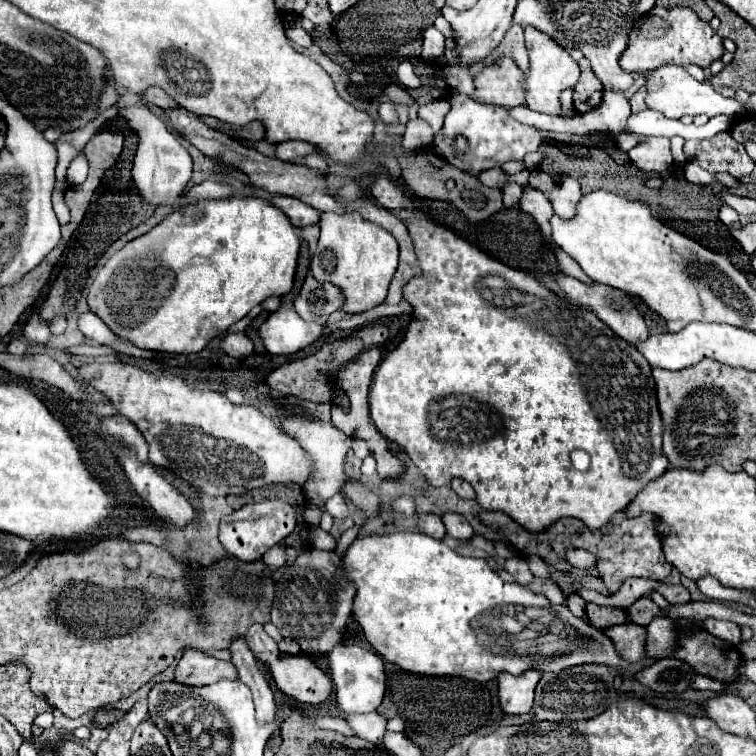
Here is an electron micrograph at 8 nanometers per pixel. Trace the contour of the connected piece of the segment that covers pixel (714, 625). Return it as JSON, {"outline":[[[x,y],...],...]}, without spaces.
{"outline":[[[706,618],[702,622],[702,626],[716,638],[726,640],[730,644],[738,644],[740,642],[740,626],[736,626],[734,622],[726,622],[726,620],[716,620],[716,618]]]}

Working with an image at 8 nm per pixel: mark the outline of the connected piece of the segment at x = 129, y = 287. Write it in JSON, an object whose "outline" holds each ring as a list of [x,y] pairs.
{"outline":[[[226,198],[226,200],[202,200],[196,204],[182,206],[168,214],[162,224],[150,230],[150,236],[144,234],[132,242],[128,242],[124,248],[120,248],[98,272],[96,280],[90,286],[88,292],[88,306],[90,310],[104,320],[108,328],[112,328],[118,336],[130,340],[138,348],[146,350],[158,350],[158,352],[170,352],[170,354],[194,354],[206,348],[208,340],[214,338],[218,332],[228,330],[234,322],[242,320],[254,306],[258,306],[262,300],[270,296],[284,296],[292,290],[294,284],[294,272],[298,264],[298,254],[300,254],[300,238],[280,208],[276,208],[272,202],[264,198]]]}

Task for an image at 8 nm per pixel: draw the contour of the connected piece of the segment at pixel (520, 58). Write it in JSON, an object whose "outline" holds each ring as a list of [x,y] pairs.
{"outline":[[[516,24],[510,26],[508,32],[504,34],[504,40],[492,50],[492,56],[484,58],[482,62],[472,64],[472,66],[468,68],[468,72],[470,72],[472,76],[476,76],[482,68],[494,64],[494,62],[496,62],[498,58],[502,58],[502,56],[514,58],[514,62],[516,62],[522,70],[528,68],[528,54],[526,54],[526,48],[524,48],[524,30],[522,30],[520,26],[516,26]]]}

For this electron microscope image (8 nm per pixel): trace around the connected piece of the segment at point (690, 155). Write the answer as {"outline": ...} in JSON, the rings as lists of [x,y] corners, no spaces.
{"outline":[[[718,132],[706,140],[686,140],[684,156],[712,174],[728,172],[734,178],[744,178],[754,170],[754,160],[730,132]]]}

